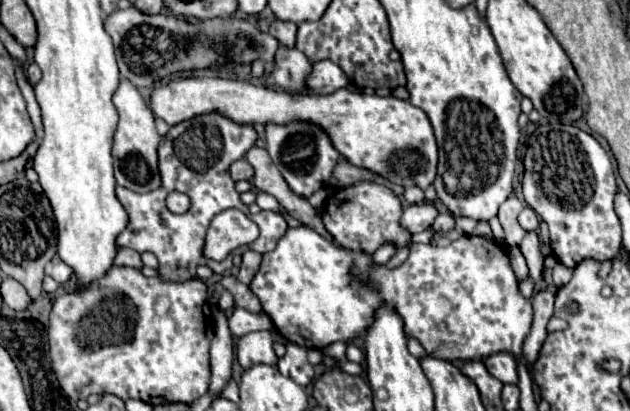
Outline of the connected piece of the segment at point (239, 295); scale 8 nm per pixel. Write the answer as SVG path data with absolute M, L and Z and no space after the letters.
M226 275L226 277L222 277L220 283L224 285L226 291L232 293L236 307L248 309L248 311L252 311L252 313L260 313L260 311L262 311L262 307L260 307L260 299L256 299L256 295L250 291L250 287L244 285L242 281L238 281L238 277L234 277L234 275Z

